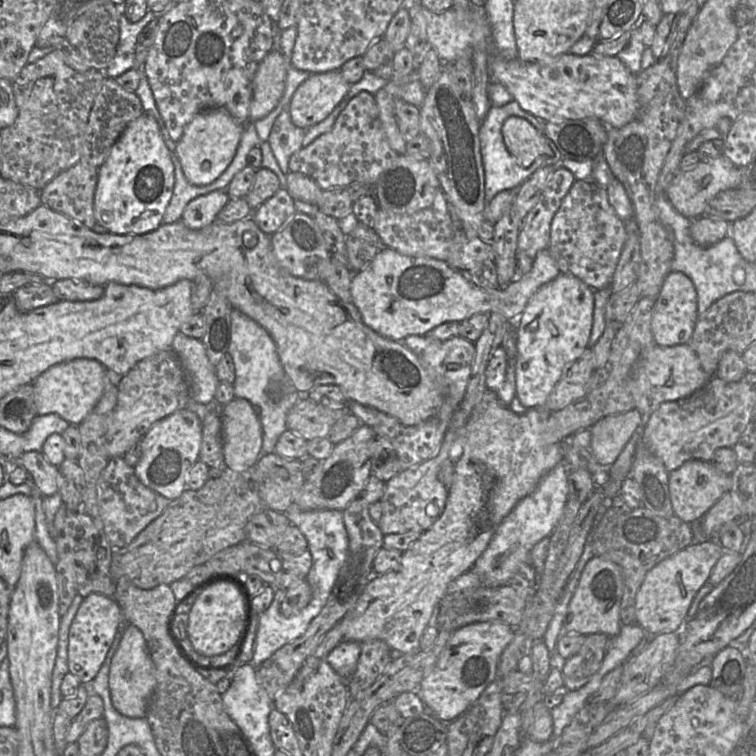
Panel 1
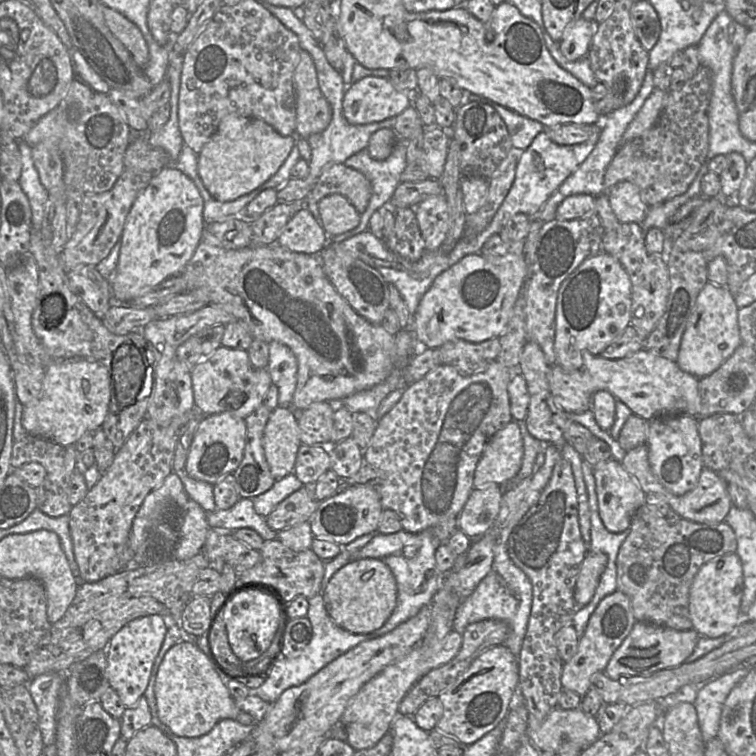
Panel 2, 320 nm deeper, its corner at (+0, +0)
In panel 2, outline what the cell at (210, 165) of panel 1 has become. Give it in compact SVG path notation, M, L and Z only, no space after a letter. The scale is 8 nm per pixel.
M229 114L198 154L198 172L210 194L219 201L233 201L268 181L296 145L293 136L283 136L258 118Z

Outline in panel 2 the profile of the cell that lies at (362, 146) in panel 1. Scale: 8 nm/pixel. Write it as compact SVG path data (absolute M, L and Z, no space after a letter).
M329 163L322 168L315 187L308 195L309 202L318 204L330 194L345 196L362 214L370 202L371 183L364 174L343 163Z

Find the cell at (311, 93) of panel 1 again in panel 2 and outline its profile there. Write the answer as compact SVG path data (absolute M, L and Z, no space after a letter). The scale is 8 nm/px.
M366 76L347 85L343 116L348 123L363 125L395 118L412 105L412 95L397 90L387 79Z

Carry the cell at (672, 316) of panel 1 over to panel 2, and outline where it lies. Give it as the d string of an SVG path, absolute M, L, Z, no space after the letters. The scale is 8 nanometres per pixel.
M708 281L697 297L682 336L676 362L682 371L701 379L715 372L731 357L741 344L738 311L728 288Z

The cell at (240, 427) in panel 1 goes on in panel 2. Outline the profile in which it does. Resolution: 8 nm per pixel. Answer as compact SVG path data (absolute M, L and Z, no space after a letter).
M277 406L272 410L263 434L265 456L276 480L294 472L297 452L301 444L298 420L289 409Z

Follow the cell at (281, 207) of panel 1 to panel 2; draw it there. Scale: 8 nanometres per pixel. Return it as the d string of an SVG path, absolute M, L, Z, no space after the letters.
M303 207L286 224L278 243L293 252L318 255L329 238L311 211Z

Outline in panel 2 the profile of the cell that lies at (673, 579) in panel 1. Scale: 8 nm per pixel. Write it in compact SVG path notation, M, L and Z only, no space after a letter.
M728 554L704 564L695 575L689 593L689 612L695 630L700 636L717 638L731 634L743 622L743 568L740 558Z

